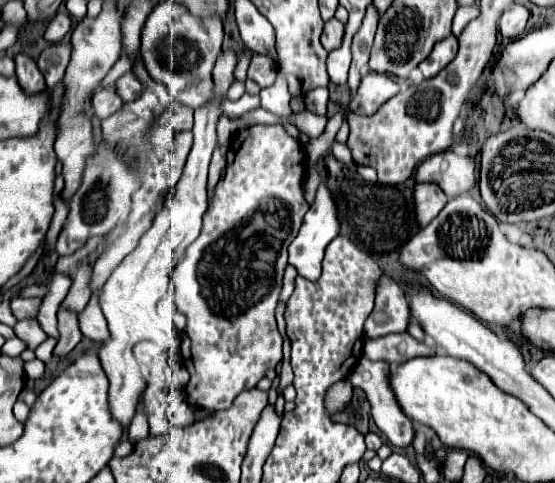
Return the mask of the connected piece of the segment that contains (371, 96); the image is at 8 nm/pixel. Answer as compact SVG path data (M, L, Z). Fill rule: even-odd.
M379 73L363 75L357 93L351 97L349 111L359 115L373 115L385 101L395 97L401 91L399 83L391 77L383 77Z

